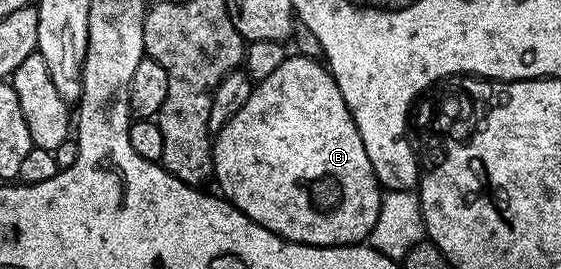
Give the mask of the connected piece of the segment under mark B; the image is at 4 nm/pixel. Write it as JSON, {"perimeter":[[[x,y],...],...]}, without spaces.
{"perimeter":[[[289,55],[266,79],[255,82],[250,99],[215,134],[212,142],[212,171],[215,184],[220,184],[219,192],[238,211],[242,211],[254,223],[266,227],[266,231],[274,231],[287,241],[303,245],[358,245],[367,242],[372,236],[372,228],[378,219],[382,186],[374,175],[374,167],[370,167],[370,155],[366,155],[366,147],[362,147],[362,135],[358,135],[358,127],[346,107],[346,99],[342,99],[342,91],[338,91],[338,83],[319,60],[301,55]]]}

